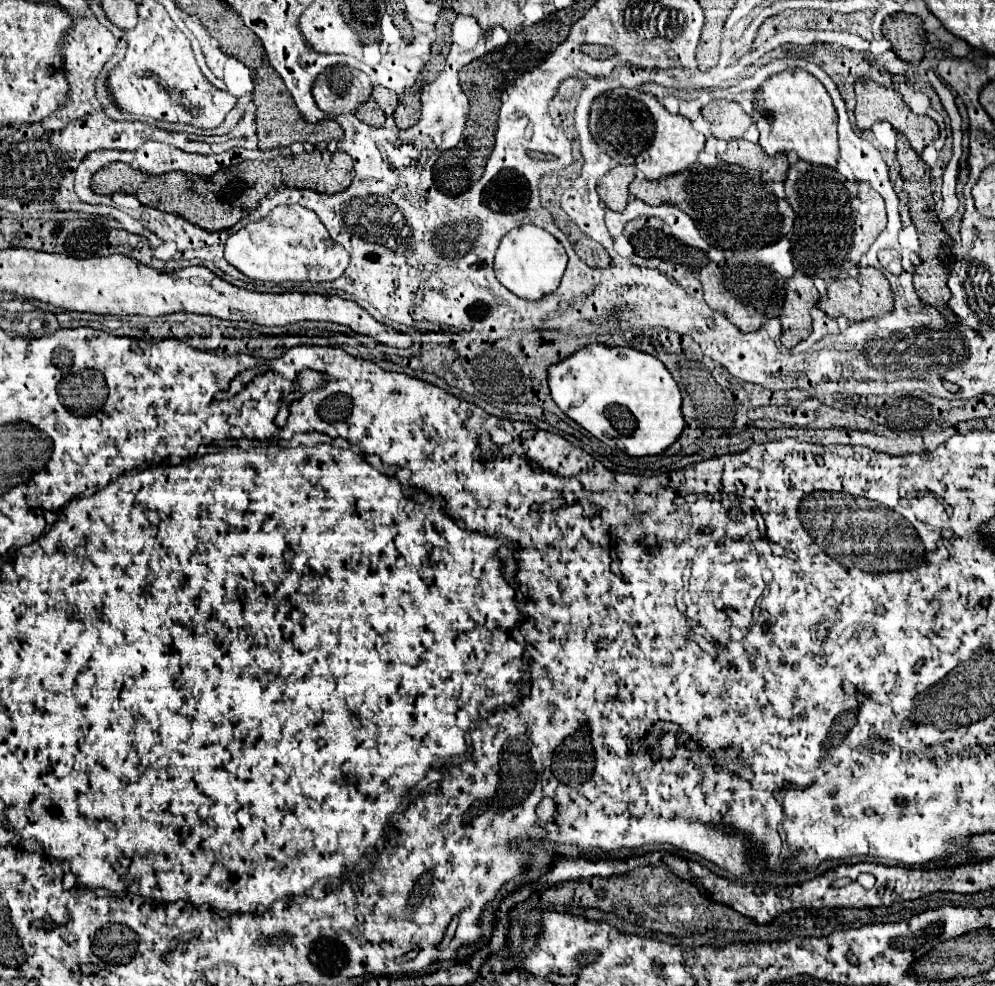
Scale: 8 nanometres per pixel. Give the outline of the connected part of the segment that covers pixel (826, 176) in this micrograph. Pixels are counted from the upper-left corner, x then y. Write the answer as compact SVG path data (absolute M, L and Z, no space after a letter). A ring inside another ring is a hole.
M798 160L790 166L788 178L784 180L786 188L786 200L796 212L796 220L792 226L792 262L794 268L808 274L808 276L820 276L820 278L836 278L840 270L848 270L852 266L860 264L860 258L868 252L876 236L886 226L886 210L882 196L868 184L868 182L850 182L834 168L824 168L816 164L808 164L804 160ZM824 256L824 274L818 270L816 274L816 258Z

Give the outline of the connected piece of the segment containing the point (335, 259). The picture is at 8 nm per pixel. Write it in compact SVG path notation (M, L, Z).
M290 204L290 206L276 206L268 216L256 222L248 222L236 234L228 236L224 258L252 280L262 280L262 282L309 281L312 283L333 282L340 278L348 266L350 254L338 242L330 238L326 226L320 222L316 212L300 204Z

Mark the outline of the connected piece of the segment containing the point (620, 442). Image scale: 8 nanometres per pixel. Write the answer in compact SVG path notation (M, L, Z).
M582 346L574 354L548 366L548 386L552 392L552 400L568 418L576 420L582 428L586 428L592 436L600 440L616 440L616 446L630 456L648 456L664 452L684 428L684 418L680 412L682 396L666 366L652 354L628 346Z

